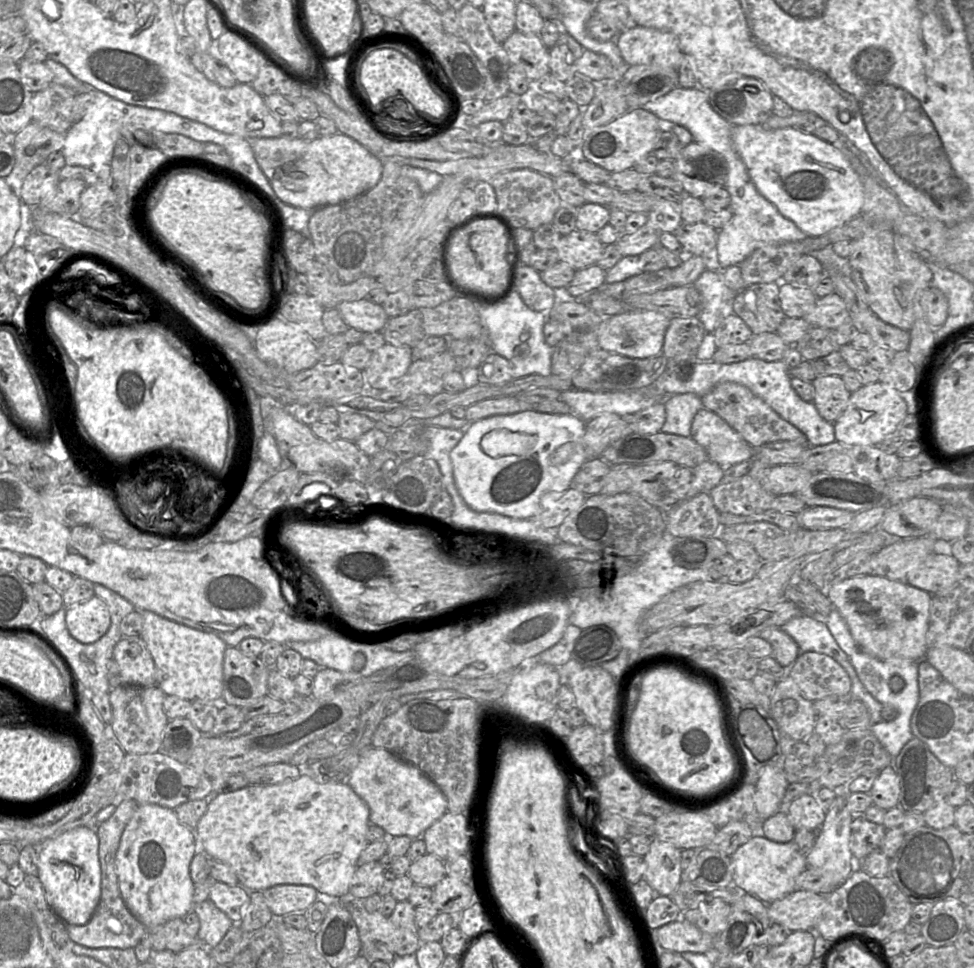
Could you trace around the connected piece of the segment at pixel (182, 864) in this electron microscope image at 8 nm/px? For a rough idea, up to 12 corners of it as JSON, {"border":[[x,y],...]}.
{"border":[[138,806],[115,868],[146,928],[192,910],[195,831]]}

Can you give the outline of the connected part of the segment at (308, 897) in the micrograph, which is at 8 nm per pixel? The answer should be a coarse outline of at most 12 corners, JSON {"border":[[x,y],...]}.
{"border":[[280,884],[262,891],[275,918],[303,913],[318,899],[311,886]]}

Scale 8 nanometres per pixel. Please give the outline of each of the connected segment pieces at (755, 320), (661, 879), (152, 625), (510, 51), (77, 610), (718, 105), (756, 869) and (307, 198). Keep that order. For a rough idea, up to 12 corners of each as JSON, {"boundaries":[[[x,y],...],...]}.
{"boundaries":[[[779,282],[736,293],[732,312],[753,335],[776,332],[786,318]],[[652,838],[644,879],[670,896],[683,880],[681,851]],[[141,612],[157,686],[221,700],[226,643]],[[514,32],[502,43],[511,66],[531,82],[549,72],[539,35]],[[94,595],[66,608],[66,626],[83,644],[98,641],[111,623]],[[743,77],[705,91],[731,126],[763,125],[774,95]],[[754,835],[731,855],[733,885],[770,904],[796,889],[806,855]],[[336,133],[251,139],[274,192],[316,210],[379,182],[383,163]]]}

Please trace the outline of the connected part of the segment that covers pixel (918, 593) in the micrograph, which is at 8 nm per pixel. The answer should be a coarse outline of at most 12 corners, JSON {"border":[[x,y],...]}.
{"border":[[856,576],[827,593],[861,650],[921,661],[932,595]]}

